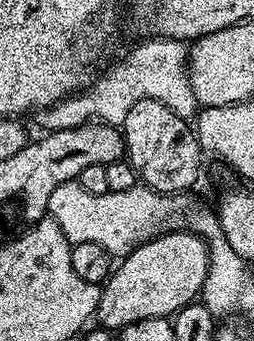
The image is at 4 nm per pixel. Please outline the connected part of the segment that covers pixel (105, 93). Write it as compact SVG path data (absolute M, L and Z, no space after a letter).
M166 36L142 40L145 41L135 45L123 60L111 65L98 80L96 77L81 91L66 96L58 104L40 109L36 116L38 122L45 127L44 131L51 133L71 130L94 122L121 126L124 125L131 106L144 100L163 102L163 106L186 118L196 117L199 105L195 98L195 90L191 90L189 81L190 45L184 40L172 40Z

